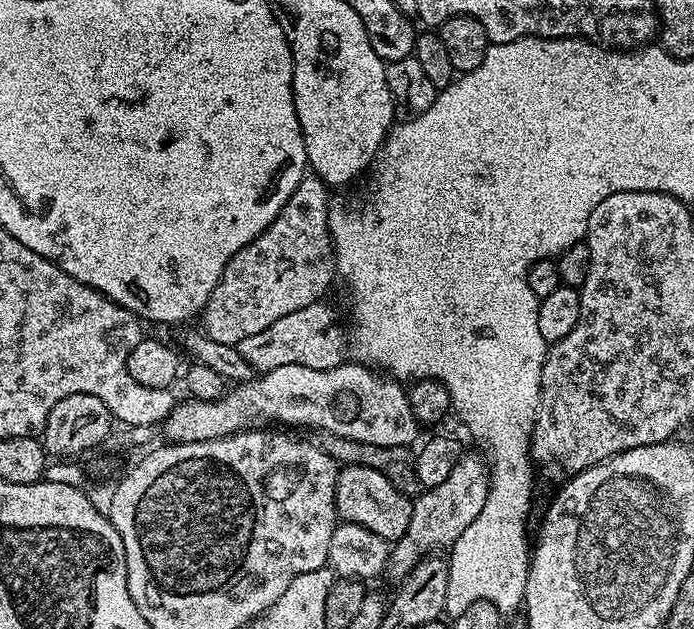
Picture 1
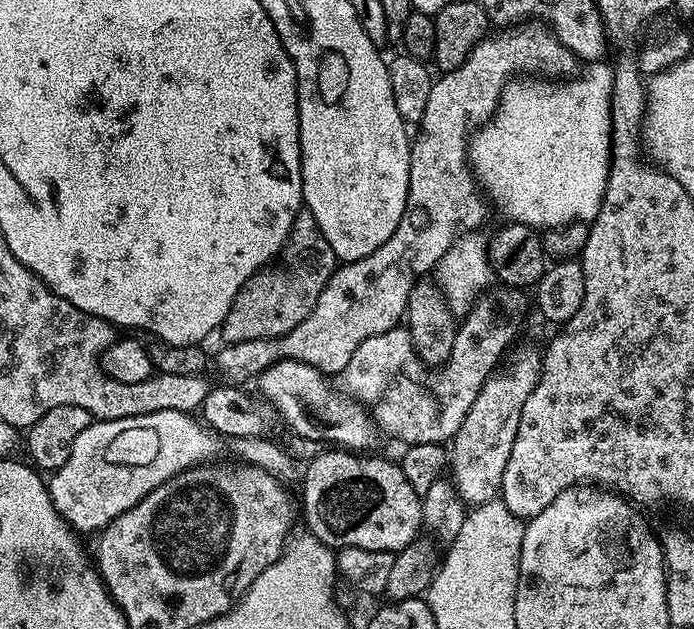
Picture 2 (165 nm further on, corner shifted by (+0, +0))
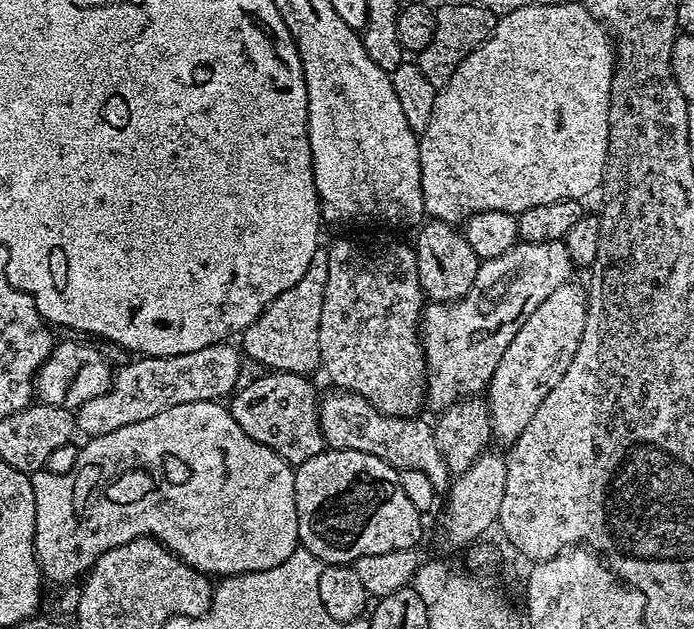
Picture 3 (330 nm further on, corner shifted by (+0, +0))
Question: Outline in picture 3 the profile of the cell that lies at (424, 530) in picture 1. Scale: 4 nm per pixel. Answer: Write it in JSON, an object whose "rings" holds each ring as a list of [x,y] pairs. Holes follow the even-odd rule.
{"rings":[[[576,282],[558,286],[554,294],[549,294],[546,302],[522,322],[522,330],[514,334],[514,342],[506,346],[506,354],[502,354],[502,362],[498,362],[498,370],[490,378],[486,389],[486,403],[490,422],[492,423],[492,439],[498,445],[511,446],[526,430],[530,418],[534,418],[538,406],[542,406],[542,398],[558,386],[558,378],[566,374],[566,366],[574,362],[574,350],[578,350],[578,342],[582,342],[582,329],[586,326],[586,306],[588,293]]]}

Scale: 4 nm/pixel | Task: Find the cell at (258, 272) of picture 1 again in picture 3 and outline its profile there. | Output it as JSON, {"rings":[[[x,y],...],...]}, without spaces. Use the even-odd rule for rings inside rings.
{"rings":[[[318,246],[310,266],[302,278],[290,290],[282,290],[274,302],[242,333],[242,352],[245,357],[265,364],[273,372],[299,372],[312,374],[320,368],[318,350],[318,322],[322,322],[322,298],[326,294],[326,270],[328,269],[327,247]]]}

